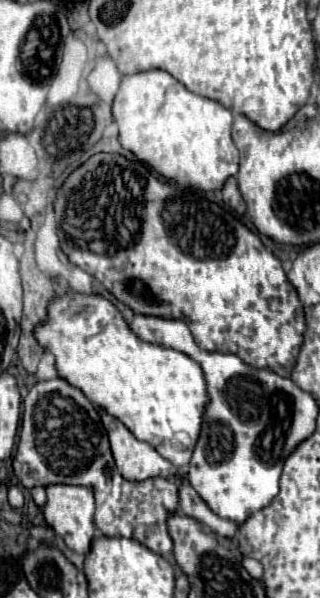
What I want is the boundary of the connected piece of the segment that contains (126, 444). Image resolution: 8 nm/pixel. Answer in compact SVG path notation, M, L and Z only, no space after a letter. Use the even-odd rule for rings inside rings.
M101 412L101 422L107 430L117 470L123 478L141 482L153 476L175 476L177 468L169 460L165 460L151 444L137 440L117 418L107 412Z

